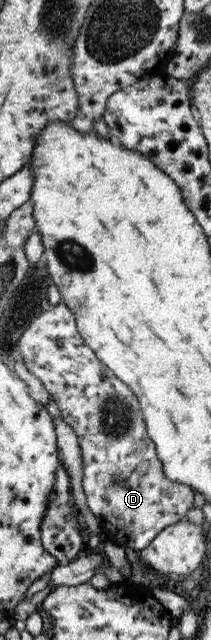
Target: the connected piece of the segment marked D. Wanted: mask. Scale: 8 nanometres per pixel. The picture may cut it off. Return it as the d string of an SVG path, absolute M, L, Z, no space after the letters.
M59 303L51 310L39 314L25 327L16 342L25 368L41 380L49 396L57 403L61 419L76 434L83 464L82 491L89 512L105 532L105 540L133 551L141 551L161 533L161 530L183 520L187 510L192 506L192 488L171 481L164 475L153 441L147 436L135 395L83 342L77 332L74 317L65 304Z

